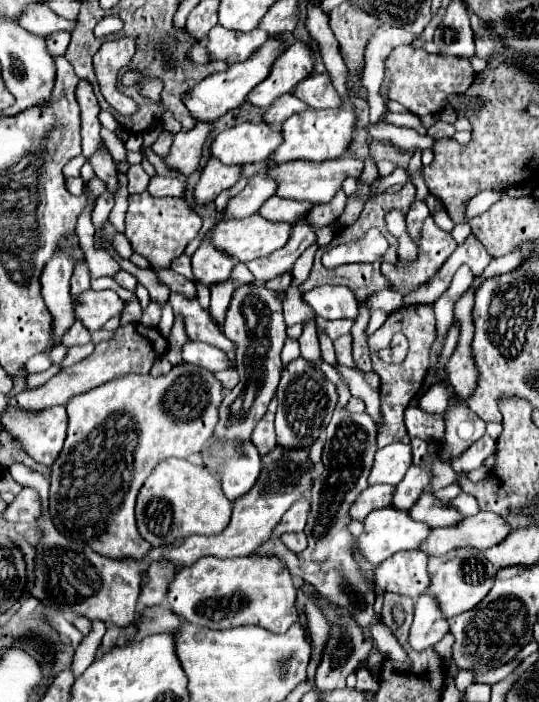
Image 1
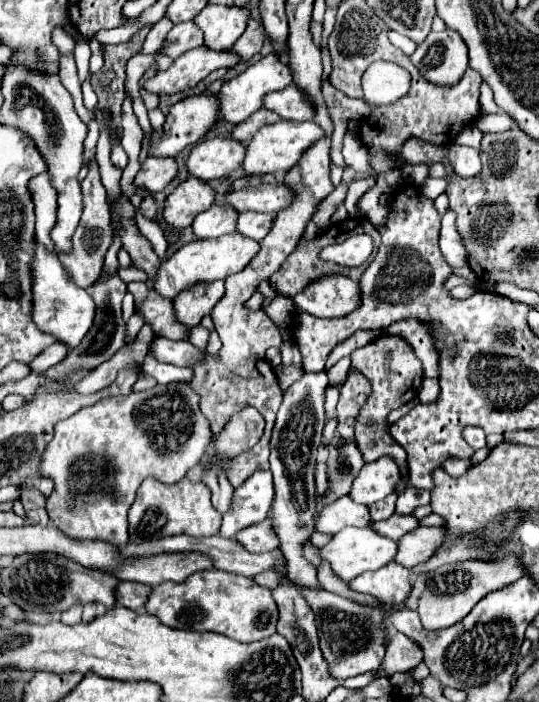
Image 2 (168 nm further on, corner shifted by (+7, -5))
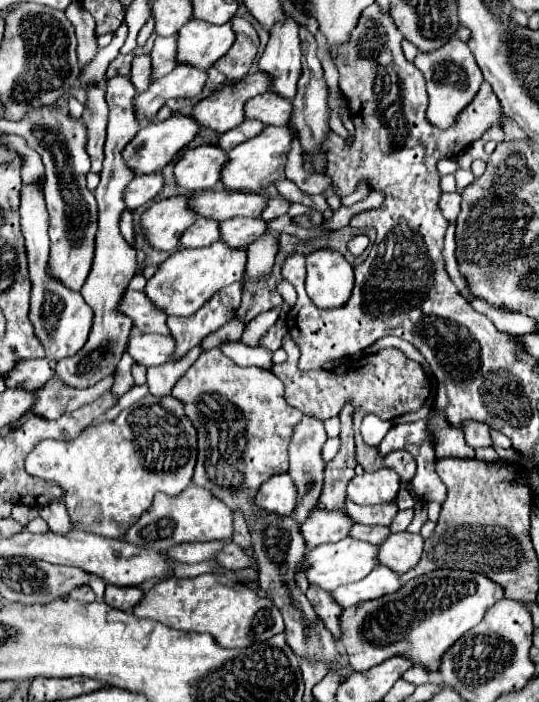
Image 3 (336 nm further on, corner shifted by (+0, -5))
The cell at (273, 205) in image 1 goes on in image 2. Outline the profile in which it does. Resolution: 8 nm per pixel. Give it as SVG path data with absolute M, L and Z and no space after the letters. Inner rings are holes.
M243 212L237 218L237 232L253 238L253 240L261 240L267 232L269 232L269 224L273 222L275 214L263 214L263 212Z

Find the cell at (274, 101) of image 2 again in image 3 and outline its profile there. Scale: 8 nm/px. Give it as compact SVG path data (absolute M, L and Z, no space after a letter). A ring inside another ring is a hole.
M266 92L246 102L246 118L256 118L266 126L288 126L292 120L292 102L274 92Z

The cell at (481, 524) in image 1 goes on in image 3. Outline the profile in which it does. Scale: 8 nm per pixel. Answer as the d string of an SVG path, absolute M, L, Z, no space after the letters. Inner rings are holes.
M398 532L388 536L388 540L380 546L378 560L390 570L404 574L420 562L422 546L424 546L424 538L420 534Z

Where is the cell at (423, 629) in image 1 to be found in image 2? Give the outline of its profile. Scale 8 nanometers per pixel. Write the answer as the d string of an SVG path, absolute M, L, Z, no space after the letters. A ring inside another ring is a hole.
M395 632L395 634L391 634L387 652L385 652L383 660L381 660L381 666L377 668L375 678L389 678L389 676L393 676L397 672L409 672L421 660L423 660L421 648L417 648L417 644L413 646L407 636L401 636L399 632Z

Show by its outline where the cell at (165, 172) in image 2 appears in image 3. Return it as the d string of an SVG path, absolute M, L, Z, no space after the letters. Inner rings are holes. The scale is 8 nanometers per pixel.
M160 172L148 176L134 176L134 180L128 184L124 192L128 210L148 204L154 196L158 196L158 192L162 192L162 188L164 188L164 176Z

